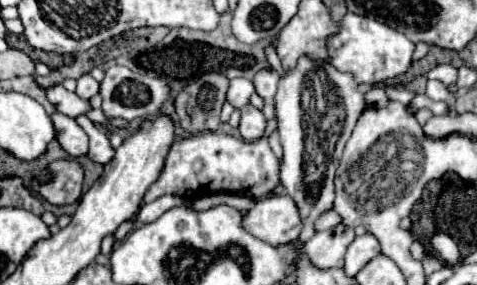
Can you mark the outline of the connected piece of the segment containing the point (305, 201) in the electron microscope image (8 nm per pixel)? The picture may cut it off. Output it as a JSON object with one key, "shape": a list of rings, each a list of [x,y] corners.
{"shape":[[[301,58],[295,70],[287,72],[279,82],[275,94],[275,114],[283,146],[281,184],[301,210],[303,232],[299,234],[299,242],[309,240],[315,234],[313,224],[317,216],[333,208],[333,178],[345,142],[365,108],[365,98],[355,90],[353,76],[335,70],[329,62],[323,64]]]}

